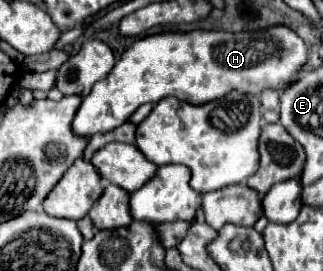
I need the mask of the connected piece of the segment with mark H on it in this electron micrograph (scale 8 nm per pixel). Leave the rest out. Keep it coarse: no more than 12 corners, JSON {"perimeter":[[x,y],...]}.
{"perimeter":[[287,27],[137,39],[71,131],[107,133],[143,103],[207,103],[299,75]]}

